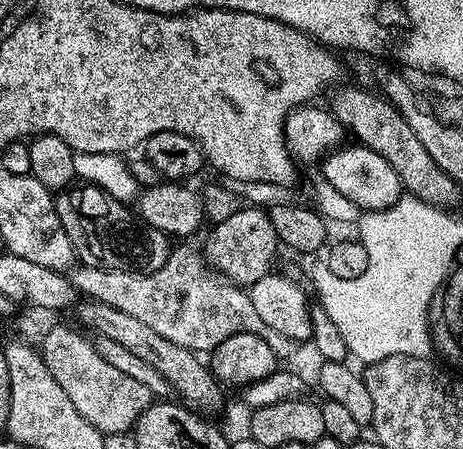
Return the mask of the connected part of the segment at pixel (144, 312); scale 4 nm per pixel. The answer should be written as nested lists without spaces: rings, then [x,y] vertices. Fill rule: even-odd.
[[[173,247],[164,265],[153,272],[123,272],[122,270],[76,266],[71,269],[70,279],[77,293],[83,297],[106,302],[106,306],[114,306],[114,310],[122,310],[122,314],[130,314],[133,318],[138,318],[138,322],[146,322],[146,326],[150,326],[150,330],[158,330],[162,338],[170,338],[170,342],[178,342],[178,346],[186,346],[197,354],[211,354],[218,345],[226,342],[226,338],[243,332],[258,334],[258,338],[262,338],[262,342],[267,342],[270,350],[274,350],[277,358],[284,358],[298,348],[297,341],[275,332],[254,311],[254,302],[250,302],[247,291],[241,285],[233,284],[225,276],[221,276],[197,249],[195,252],[192,248]]]

